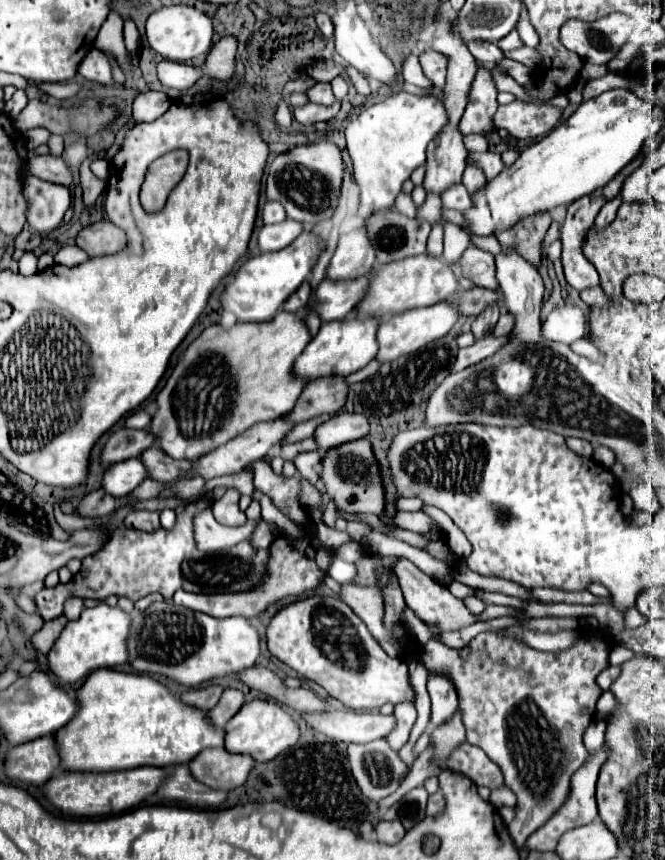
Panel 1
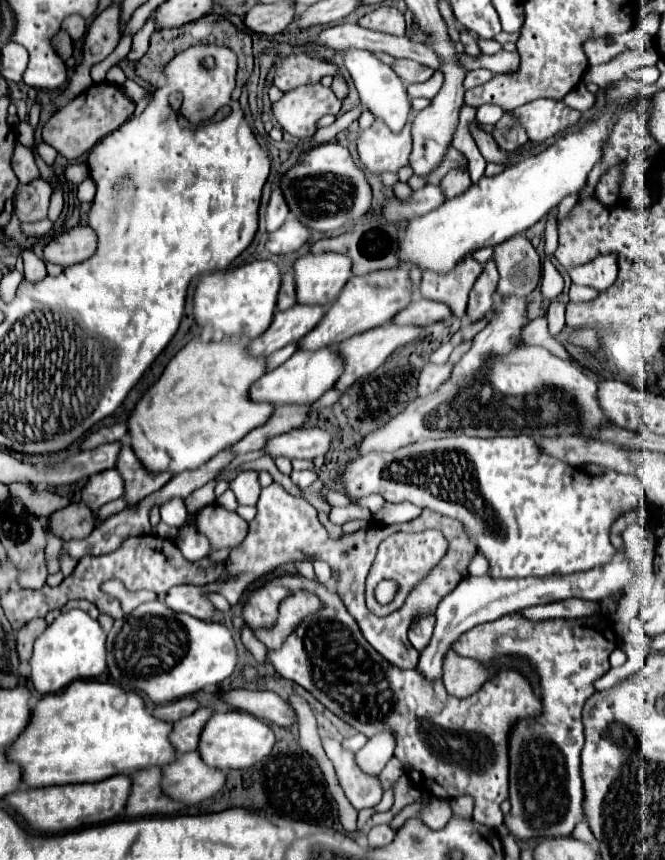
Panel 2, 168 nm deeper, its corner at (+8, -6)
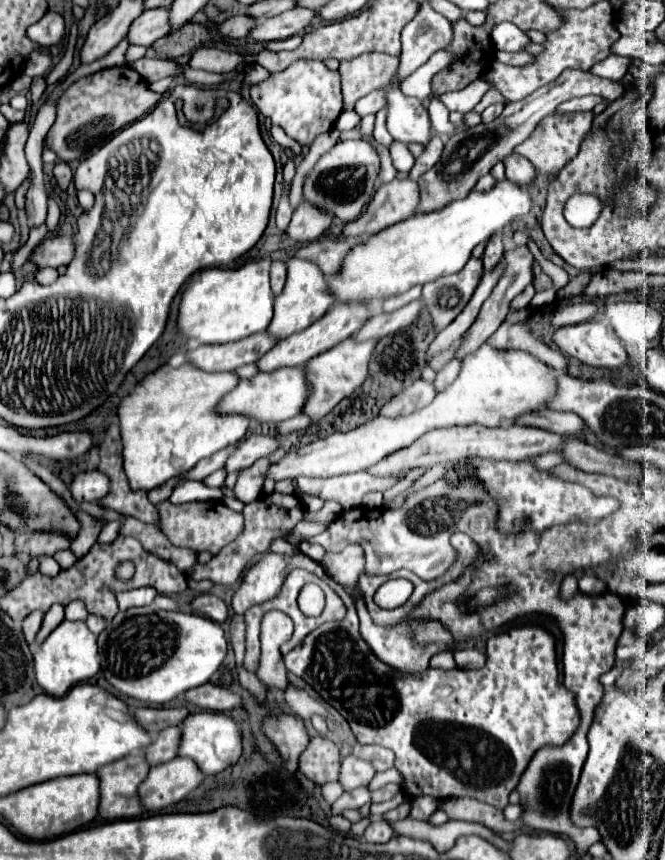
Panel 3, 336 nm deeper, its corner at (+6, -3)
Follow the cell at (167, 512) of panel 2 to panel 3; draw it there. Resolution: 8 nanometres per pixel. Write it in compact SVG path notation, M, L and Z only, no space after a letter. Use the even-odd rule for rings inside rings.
M183 482L179 486L175 486L173 494L171 494L171 502L173 504L185 504L185 502L195 502L195 500L221 500L223 492L215 490L215 488L207 488L203 482Z

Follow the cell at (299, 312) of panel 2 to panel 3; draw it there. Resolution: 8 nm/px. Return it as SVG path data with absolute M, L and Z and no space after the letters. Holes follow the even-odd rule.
M259 332L237 342L203 344L187 352L187 362L193 362L205 372L231 372L239 366L257 362L275 344L277 340L273 336L269 336L267 332Z

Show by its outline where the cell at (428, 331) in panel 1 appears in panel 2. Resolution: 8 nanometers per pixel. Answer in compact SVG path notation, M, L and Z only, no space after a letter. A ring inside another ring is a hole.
M385 323L381 327L375 327L375 329L369 329L361 335L353 335L351 339L339 343L339 351L343 351L343 359L345 359L345 371L343 375L339 377L339 381L335 383L335 387L345 393L347 387L351 387L359 377L363 375L369 375L371 371L375 371L377 367L381 367L389 357L391 353L395 353L397 349L409 345L411 341L415 341L419 335L421 335L421 327L417 325L395 325L395 323Z

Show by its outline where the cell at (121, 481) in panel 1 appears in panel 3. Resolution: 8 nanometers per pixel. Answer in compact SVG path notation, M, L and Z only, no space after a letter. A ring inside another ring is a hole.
M99 470L81 472L71 482L71 496L77 504L99 502L109 492L109 478Z

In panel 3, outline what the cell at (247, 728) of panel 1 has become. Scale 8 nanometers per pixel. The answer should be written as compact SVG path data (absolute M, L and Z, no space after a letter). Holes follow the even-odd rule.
M197 712L189 714L181 722L181 748L177 756L189 756L195 760L197 768L205 772L205 776L219 774L221 770L229 768L235 764L241 756L241 732L237 724L225 716L225 714L215 714L215 712Z

